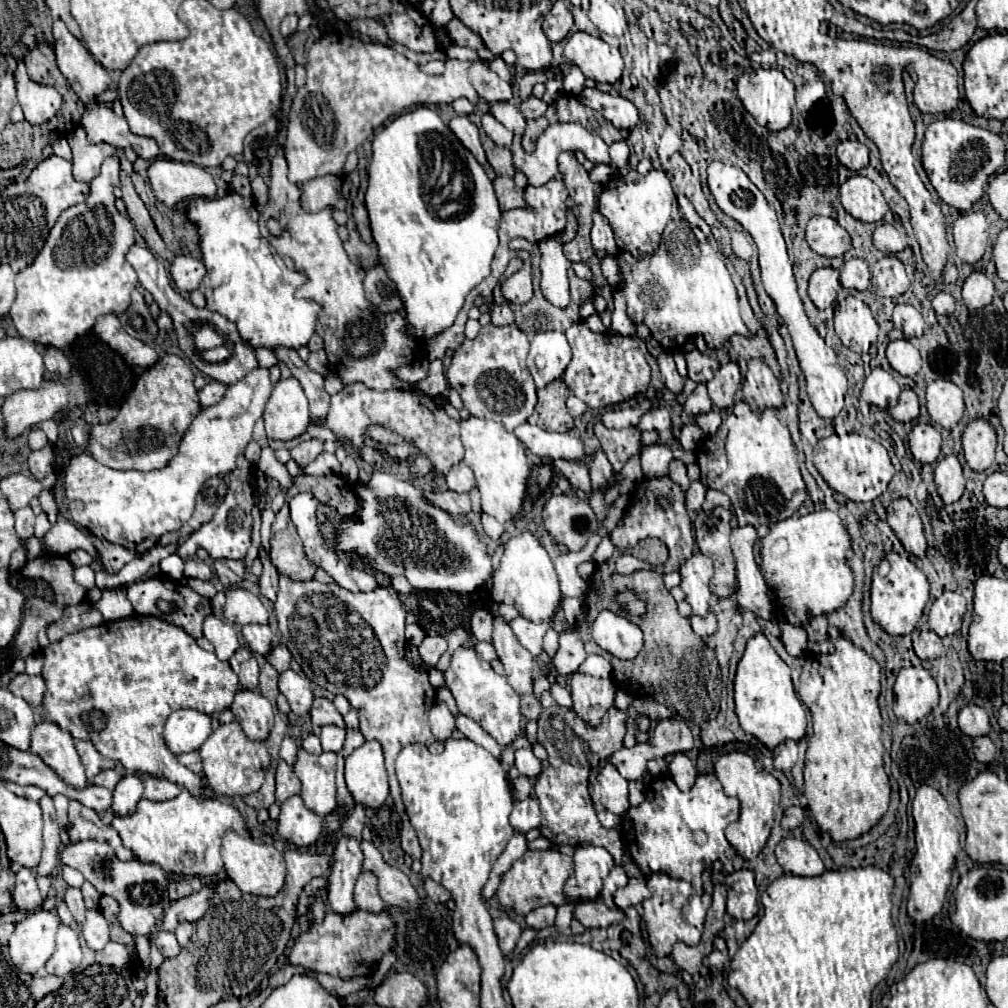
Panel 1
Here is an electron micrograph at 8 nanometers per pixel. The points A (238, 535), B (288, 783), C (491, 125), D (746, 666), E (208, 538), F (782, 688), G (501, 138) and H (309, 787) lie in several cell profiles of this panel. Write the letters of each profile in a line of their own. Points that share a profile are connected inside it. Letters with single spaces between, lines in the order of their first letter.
A E
B
C G
D F
H

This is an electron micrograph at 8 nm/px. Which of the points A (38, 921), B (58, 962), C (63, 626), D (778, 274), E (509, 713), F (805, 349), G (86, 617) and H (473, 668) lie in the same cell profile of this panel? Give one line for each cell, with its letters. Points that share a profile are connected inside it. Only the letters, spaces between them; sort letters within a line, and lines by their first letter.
A
B
C G
D F
E H

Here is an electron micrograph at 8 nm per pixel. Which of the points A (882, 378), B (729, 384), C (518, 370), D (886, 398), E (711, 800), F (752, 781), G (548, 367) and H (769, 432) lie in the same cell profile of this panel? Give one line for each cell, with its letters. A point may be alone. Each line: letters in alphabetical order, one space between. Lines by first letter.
A D
B
C
E
F
G
H

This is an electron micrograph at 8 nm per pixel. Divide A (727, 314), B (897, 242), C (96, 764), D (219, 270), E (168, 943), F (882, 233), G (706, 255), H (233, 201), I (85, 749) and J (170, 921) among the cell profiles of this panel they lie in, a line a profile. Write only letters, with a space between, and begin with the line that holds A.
A G
B F
C I
D H
E
J

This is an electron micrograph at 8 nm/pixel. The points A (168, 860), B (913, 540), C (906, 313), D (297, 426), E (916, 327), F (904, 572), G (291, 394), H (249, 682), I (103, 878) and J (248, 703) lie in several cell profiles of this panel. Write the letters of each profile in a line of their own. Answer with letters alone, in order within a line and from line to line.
A
B
C E
D G
F
H
I
J

